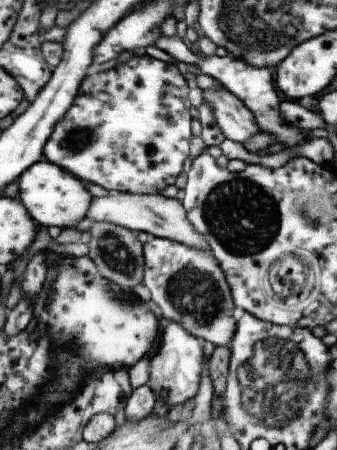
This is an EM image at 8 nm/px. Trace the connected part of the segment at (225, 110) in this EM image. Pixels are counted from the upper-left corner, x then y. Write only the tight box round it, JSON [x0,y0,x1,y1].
[202,87,260,144]

